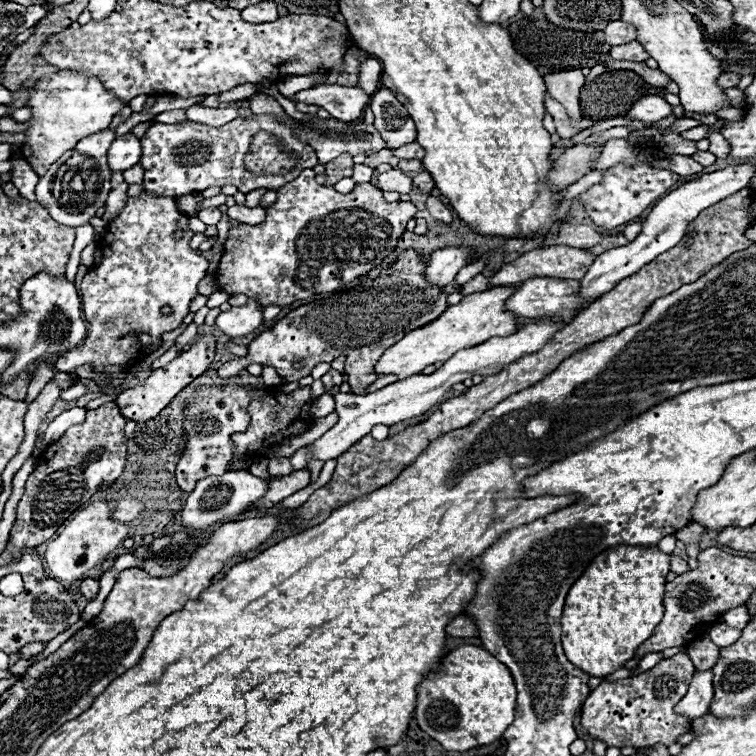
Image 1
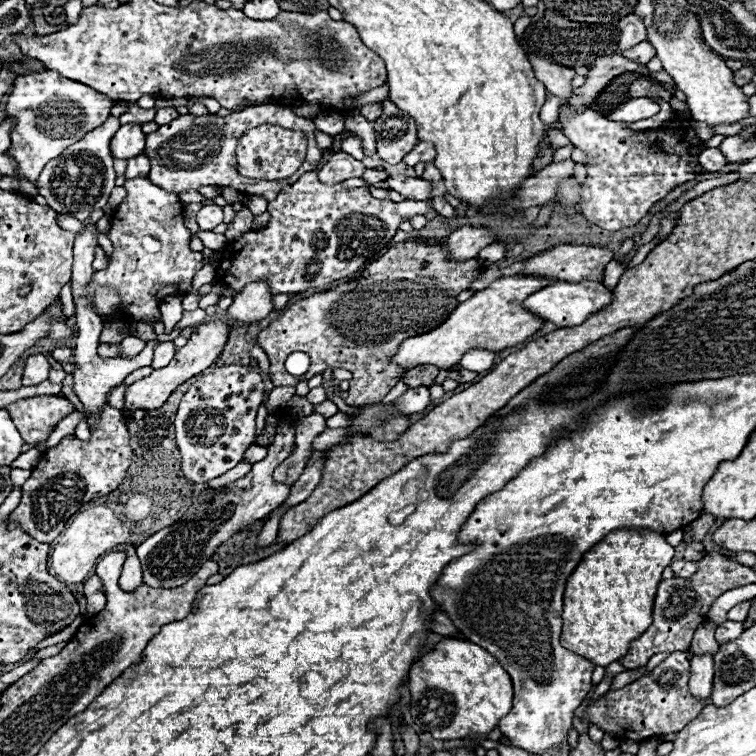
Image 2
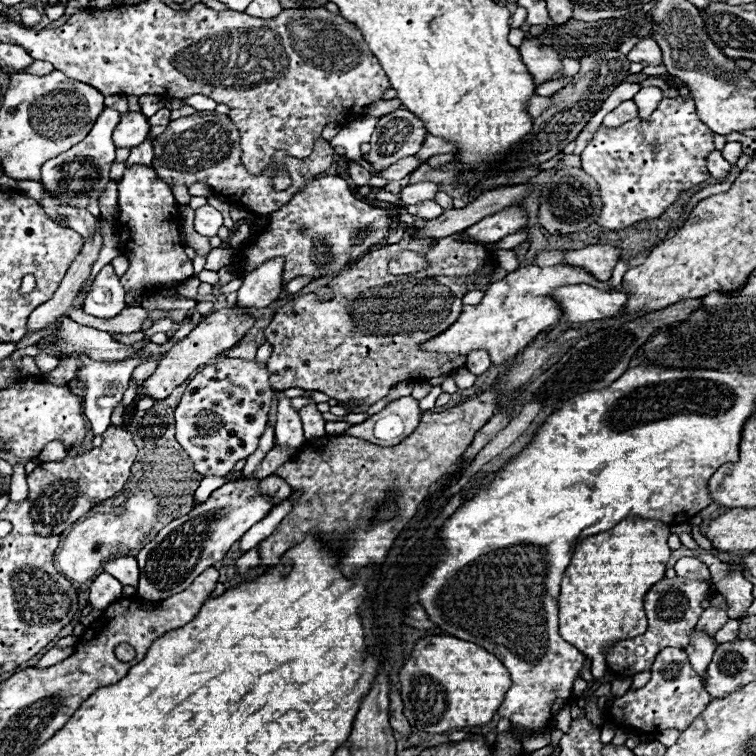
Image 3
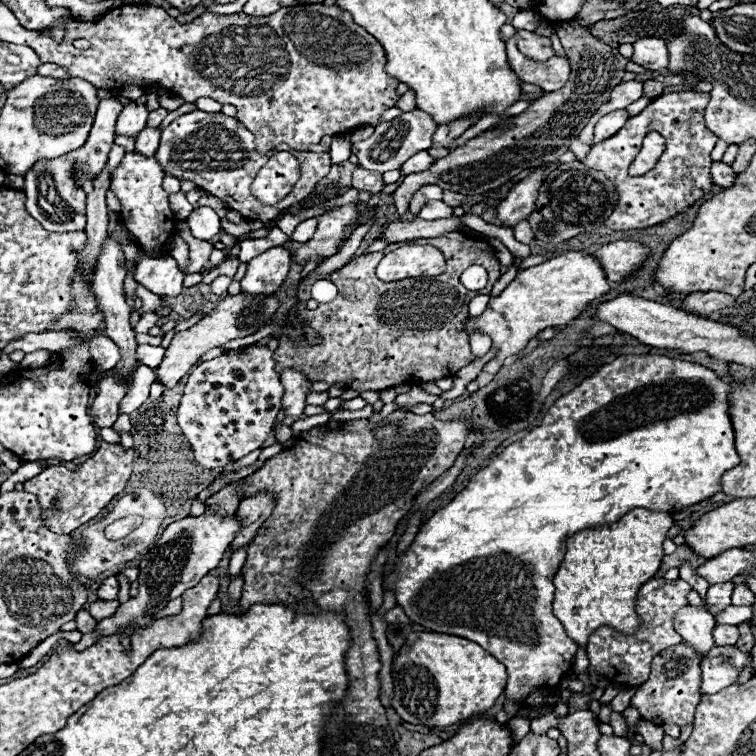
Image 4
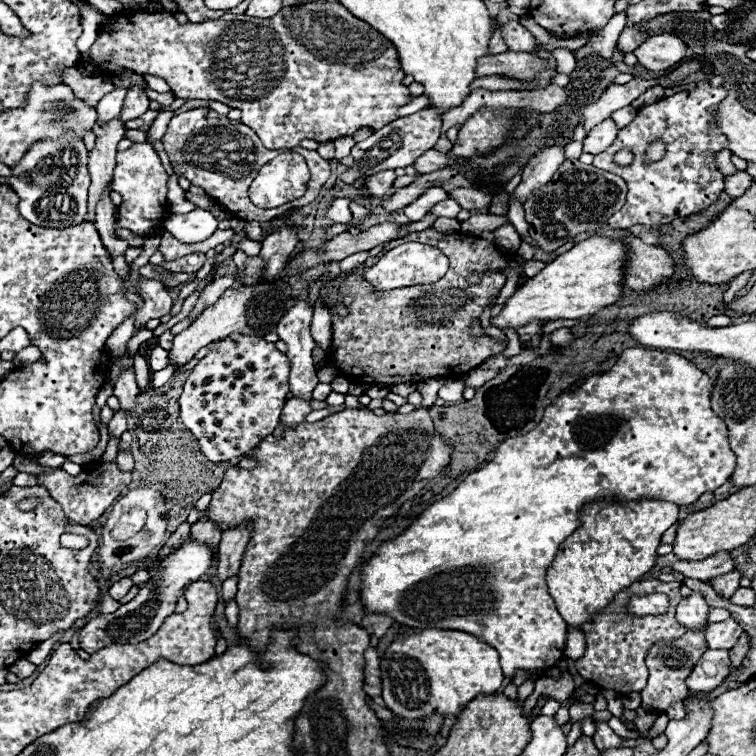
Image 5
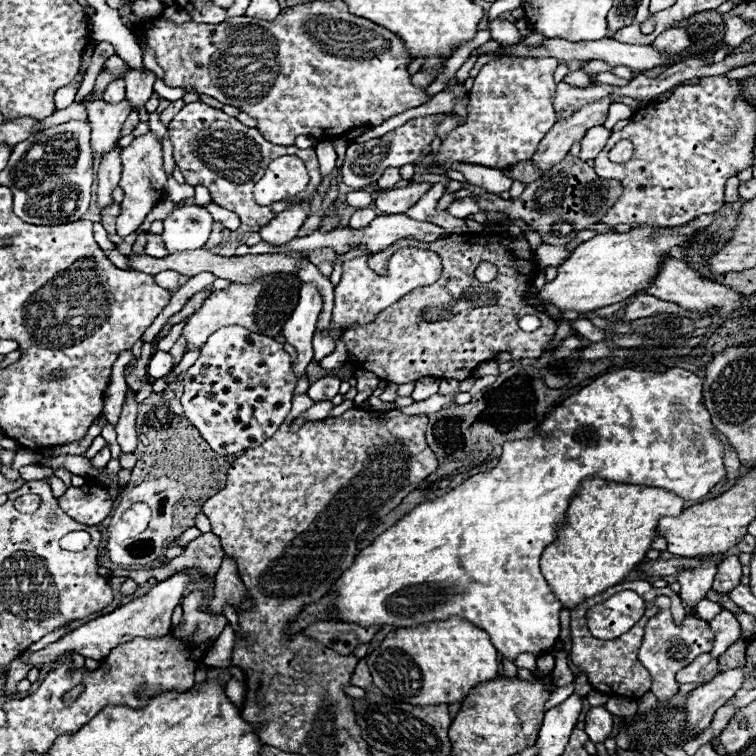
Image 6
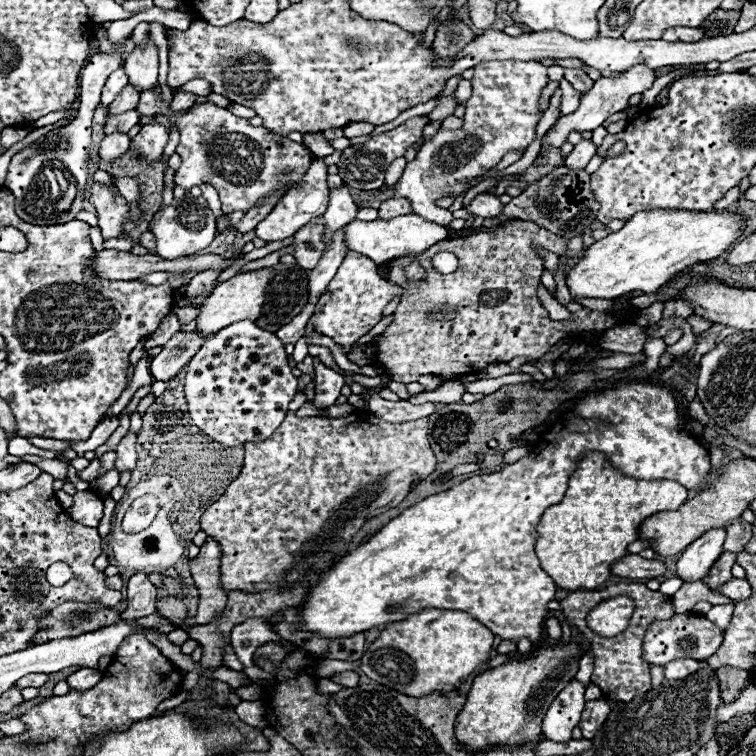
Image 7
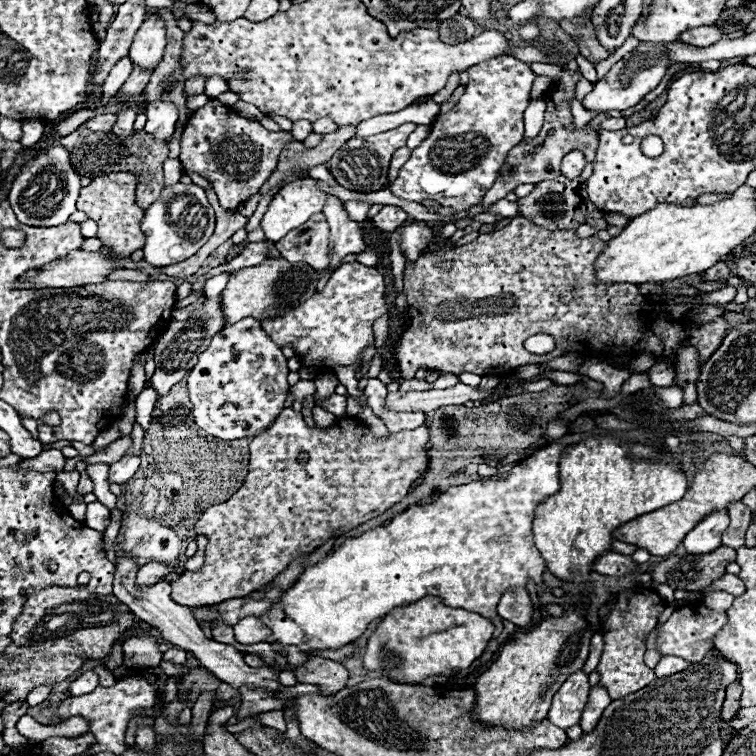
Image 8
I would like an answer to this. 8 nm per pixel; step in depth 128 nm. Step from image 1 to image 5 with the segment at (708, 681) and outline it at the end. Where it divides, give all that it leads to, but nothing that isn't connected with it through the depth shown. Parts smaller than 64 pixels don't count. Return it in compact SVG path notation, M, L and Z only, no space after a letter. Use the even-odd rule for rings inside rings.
M692 592L690 596L686 596L676 608L676 618L690 630L704 628L708 624L708 604L702 592Z

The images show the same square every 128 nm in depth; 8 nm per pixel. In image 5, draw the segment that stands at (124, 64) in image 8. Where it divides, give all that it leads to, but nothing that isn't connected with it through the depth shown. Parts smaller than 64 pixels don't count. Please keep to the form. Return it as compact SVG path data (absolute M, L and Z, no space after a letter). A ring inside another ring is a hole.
M114 88L112 92L108 92L102 102L98 104L98 120L100 122L108 122L110 118L118 116L120 110L122 110L122 102L124 102L124 96L126 96L126 88Z

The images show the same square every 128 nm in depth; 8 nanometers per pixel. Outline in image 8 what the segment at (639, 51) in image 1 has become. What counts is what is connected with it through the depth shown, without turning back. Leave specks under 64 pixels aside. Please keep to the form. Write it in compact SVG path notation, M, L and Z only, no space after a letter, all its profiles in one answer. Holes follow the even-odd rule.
M700 26L700 28L694 28L694 30L686 30L680 40L686 42L686 44L692 44L692 46L700 46L700 48L706 48L706 46L712 46L714 42L718 42L722 38L722 30L716 28L716 26Z

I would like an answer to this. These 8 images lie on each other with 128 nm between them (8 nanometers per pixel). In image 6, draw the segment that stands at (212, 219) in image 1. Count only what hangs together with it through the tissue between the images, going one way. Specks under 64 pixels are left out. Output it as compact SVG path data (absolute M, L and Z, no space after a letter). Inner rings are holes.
M178 206L164 222L162 240L168 252L204 248L212 230L212 216L204 206Z

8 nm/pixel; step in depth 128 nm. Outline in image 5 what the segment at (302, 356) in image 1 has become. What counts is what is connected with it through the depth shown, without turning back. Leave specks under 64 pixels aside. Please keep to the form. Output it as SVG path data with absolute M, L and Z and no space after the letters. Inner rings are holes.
M428 228L424 232L408 234L387 243L378 256L368 258L364 266L374 266L388 250L406 242L420 242L440 248L450 258L448 274L434 284L398 288L384 292L382 296L374 294L372 286L366 280L360 280L358 274L348 278L338 276L336 282L332 280L328 296L334 302L342 302L348 308L348 316L332 316L334 336L326 360L336 364L336 368L342 372L370 378L374 384L388 386L420 382L428 378L462 378L466 372L506 348L506 344L492 340L488 334L472 338L472 322L480 320L482 312L490 306L490 298L496 298L504 288L506 274L502 270L512 262L512 254L500 250L480 236L462 232L442 234L434 228ZM488 268L500 272L480 276L478 284L470 284L466 280L468 274L482 274Z

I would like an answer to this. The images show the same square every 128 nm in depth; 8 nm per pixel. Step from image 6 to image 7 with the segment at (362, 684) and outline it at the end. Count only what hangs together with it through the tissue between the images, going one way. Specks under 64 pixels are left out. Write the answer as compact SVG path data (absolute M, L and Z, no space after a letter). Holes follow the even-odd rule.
M346 670L346 672L338 672L338 674L332 674L330 676L332 682L344 686L344 688L350 688L350 686L356 686L358 684L358 674L352 672L352 670Z

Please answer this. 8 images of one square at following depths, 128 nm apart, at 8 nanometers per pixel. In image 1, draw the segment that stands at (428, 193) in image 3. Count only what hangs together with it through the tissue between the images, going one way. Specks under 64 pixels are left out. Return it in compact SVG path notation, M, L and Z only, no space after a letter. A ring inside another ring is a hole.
M392 168L388 172L378 174L378 188L380 190L390 190L398 194L410 194L414 190L414 182L410 176L406 176L402 170Z

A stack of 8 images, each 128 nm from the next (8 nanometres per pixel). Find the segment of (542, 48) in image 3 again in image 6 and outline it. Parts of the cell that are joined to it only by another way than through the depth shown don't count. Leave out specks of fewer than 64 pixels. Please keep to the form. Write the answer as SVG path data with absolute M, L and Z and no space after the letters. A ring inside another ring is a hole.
M496 18L496 20L486 20L488 26L490 26L490 34L492 34L492 40L500 42L500 44L514 44L514 42L520 42L522 36L518 34L516 26L508 20L502 20L502 18Z

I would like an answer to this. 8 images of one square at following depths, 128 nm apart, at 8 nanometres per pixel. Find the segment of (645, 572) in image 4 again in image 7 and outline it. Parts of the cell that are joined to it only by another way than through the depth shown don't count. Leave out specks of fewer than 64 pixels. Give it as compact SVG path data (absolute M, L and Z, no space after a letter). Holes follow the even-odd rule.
M586 452L568 480L568 490L564 498L550 506L540 522L538 522L538 540L536 540L536 554L540 558L542 568L552 576L552 580L568 590L594 590L596 586L604 584L610 576L608 564L626 556L626 546L638 538L638 526L644 518L662 512L662 510L678 510L686 502L686 490L674 480L638 480L622 474L616 470L604 452Z

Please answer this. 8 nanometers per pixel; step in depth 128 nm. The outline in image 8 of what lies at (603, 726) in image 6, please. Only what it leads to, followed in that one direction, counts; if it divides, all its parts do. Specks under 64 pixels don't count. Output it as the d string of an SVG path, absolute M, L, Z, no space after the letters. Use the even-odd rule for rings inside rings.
M594 686L590 690L590 700L582 712L582 720L580 726L584 732L588 732L590 728L594 728L602 716L602 712L606 710L606 706L612 702L612 698L608 696L608 692L602 686Z

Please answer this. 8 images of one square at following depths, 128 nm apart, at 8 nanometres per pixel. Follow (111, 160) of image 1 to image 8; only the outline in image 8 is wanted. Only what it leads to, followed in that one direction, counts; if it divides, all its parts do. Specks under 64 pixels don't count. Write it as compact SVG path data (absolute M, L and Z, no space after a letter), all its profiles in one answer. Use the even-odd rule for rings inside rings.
M154 10L152 16L146 18L144 24L138 28L130 48L130 58L136 66L154 70L162 60L164 46L166 46L166 22Z

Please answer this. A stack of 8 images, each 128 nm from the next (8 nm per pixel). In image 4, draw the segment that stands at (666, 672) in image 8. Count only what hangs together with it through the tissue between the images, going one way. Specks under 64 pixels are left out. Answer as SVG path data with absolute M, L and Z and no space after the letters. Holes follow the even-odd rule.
M714 646L700 662L702 694L716 694L734 684L746 662L748 654L742 654L736 646Z

